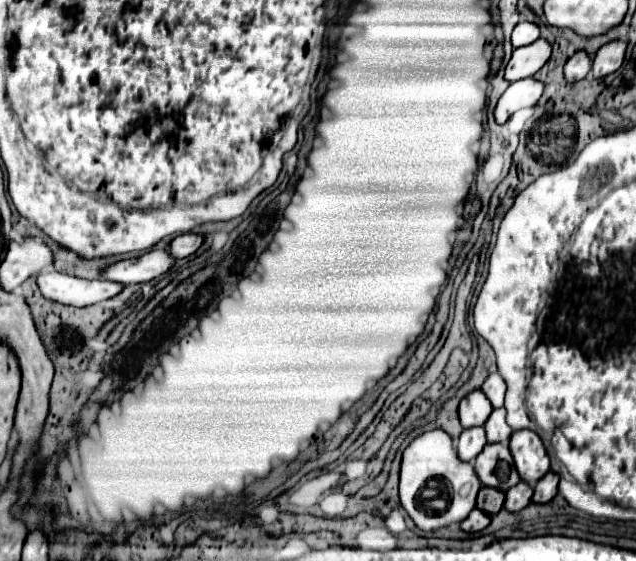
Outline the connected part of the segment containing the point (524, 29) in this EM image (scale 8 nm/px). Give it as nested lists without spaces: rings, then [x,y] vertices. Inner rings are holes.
[[[519,21],[519,23],[515,25],[513,35],[511,35],[513,47],[529,45],[529,43],[533,43],[535,39],[539,39],[539,25],[537,25],[537,23],[531,23],[531,21]]]

